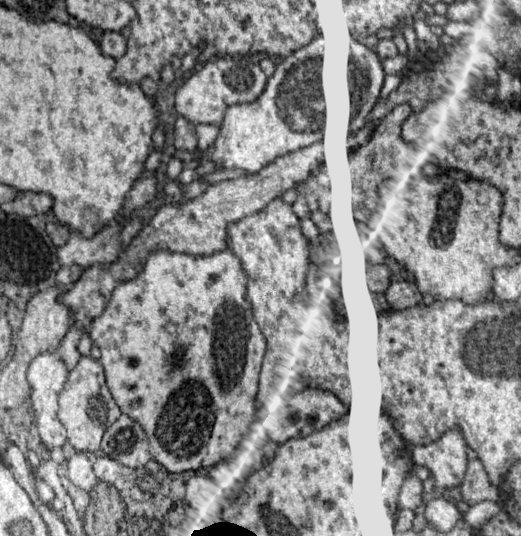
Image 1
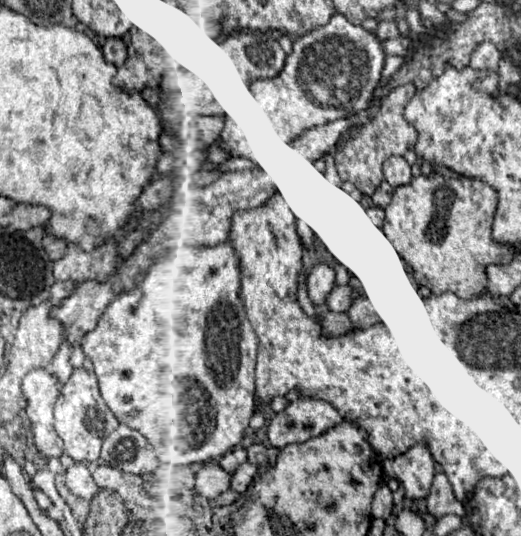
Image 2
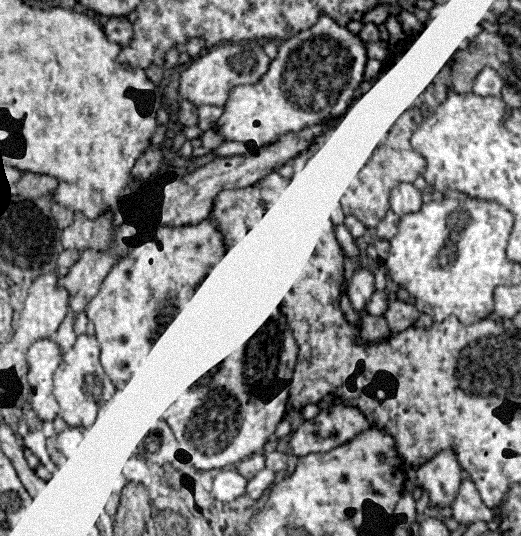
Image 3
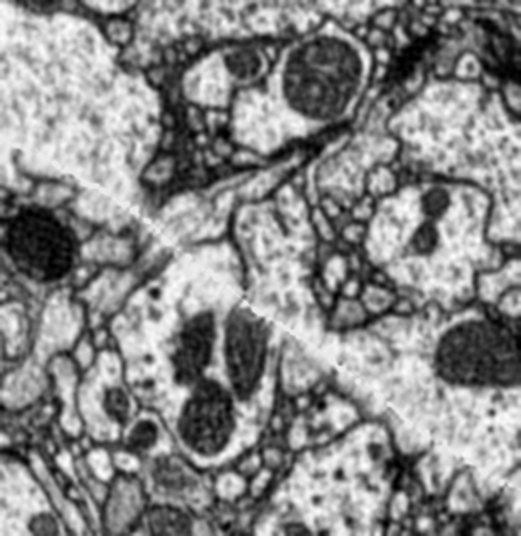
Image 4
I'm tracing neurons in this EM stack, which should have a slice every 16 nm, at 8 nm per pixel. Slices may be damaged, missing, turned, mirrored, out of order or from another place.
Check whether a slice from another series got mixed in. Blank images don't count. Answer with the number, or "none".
none

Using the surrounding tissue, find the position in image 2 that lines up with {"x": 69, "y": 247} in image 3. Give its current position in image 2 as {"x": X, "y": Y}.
{"x": 62, "y": 279}

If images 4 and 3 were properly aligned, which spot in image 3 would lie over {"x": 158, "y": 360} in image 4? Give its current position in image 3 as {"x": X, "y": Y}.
{"x": 132, "y": 341}

